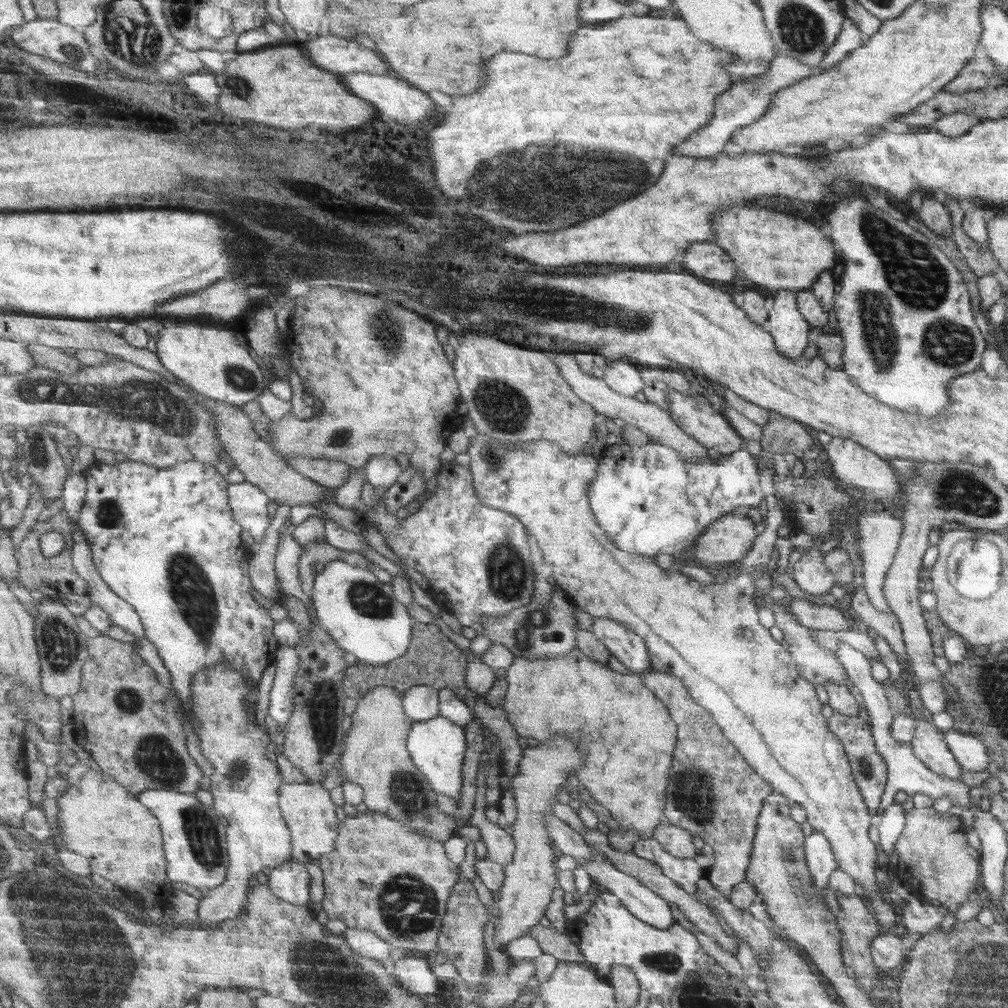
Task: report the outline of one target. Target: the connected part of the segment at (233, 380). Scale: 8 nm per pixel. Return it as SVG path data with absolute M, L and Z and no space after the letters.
M171 324L160 331L157 340L162 362L180 380L210 398L237 407L246 406L268 389L270 375L263 364L258 364L242 343L240 332L228 325Z

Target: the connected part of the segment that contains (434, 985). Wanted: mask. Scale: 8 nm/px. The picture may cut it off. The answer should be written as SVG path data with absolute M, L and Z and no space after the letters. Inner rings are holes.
M410 955L400 958L394 963L394 975L400 980L401 984L404 984L404 988L415 992L420 995L432 995L436 994L440 988L439 977L434 974L432 966L430 966L432 960L422 960L422 958L410 958Z

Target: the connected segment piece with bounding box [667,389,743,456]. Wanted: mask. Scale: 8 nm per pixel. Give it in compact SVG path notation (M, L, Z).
M671 389L669 396L667 404L671 406L673 419L702 446L718 450L720 456L741 449L743 438L704 396L688 396Z

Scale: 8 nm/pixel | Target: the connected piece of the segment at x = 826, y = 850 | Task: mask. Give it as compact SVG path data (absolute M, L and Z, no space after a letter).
M814 830L810 836L805 837L804 850L807 867L817 891L823 896L827 907L833 913L838 912L839 902L836 897L832 896L832 890L828 886L830 874L839 869L832 847L820 832Z

